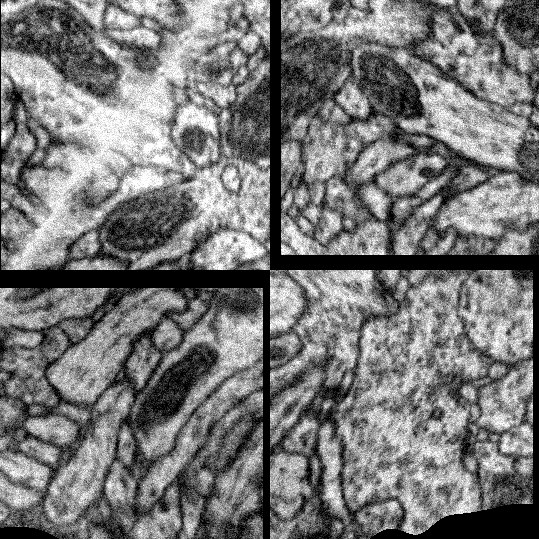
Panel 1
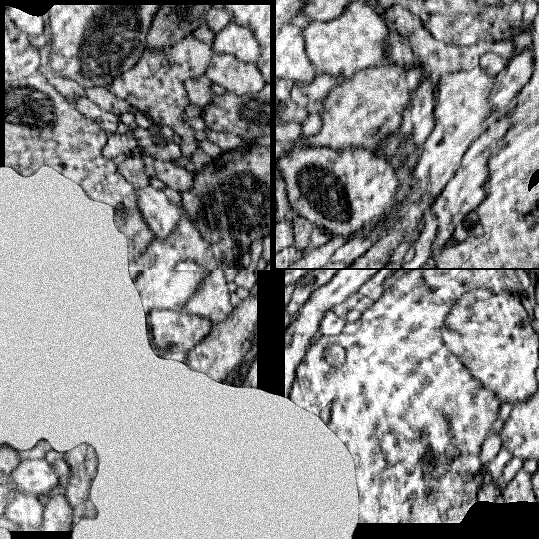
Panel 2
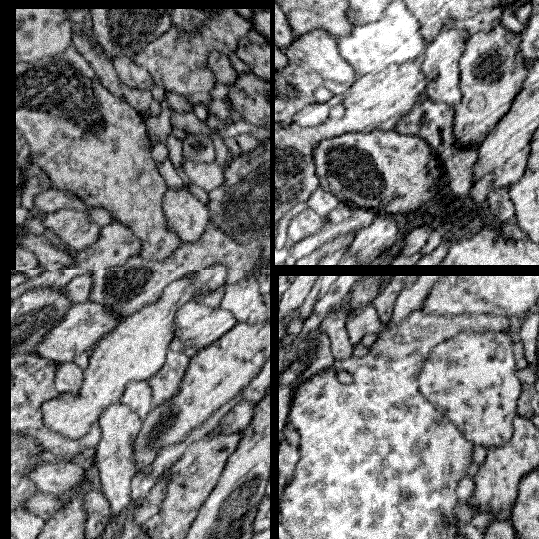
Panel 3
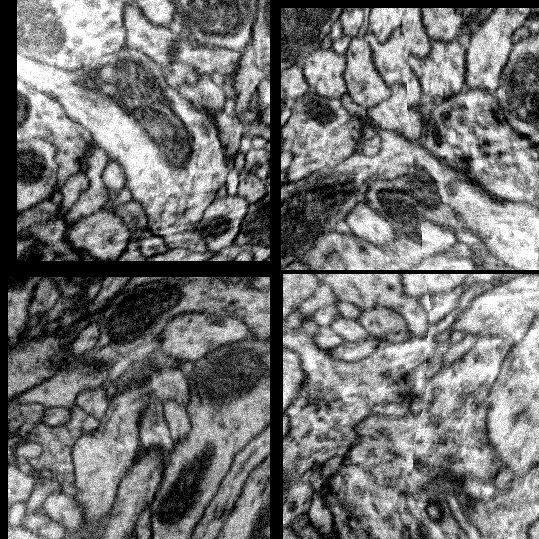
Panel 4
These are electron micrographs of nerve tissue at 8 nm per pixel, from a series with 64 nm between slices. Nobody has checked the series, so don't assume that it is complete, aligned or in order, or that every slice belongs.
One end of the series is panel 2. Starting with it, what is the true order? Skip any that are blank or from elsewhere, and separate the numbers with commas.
2, 3, 1, 4

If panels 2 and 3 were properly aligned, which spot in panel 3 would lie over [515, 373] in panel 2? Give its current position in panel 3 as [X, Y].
[491, 422]

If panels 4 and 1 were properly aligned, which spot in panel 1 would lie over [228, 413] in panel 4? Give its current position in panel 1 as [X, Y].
[234, 334]

